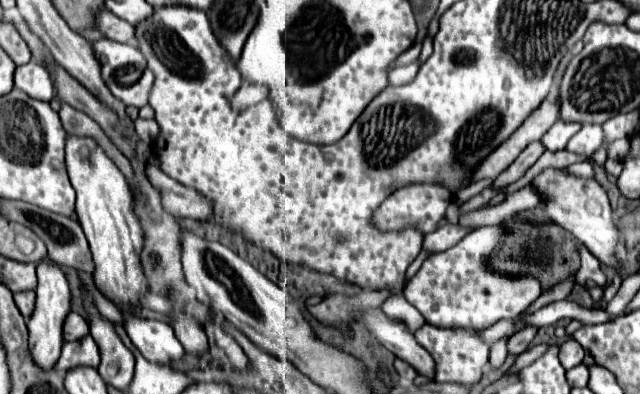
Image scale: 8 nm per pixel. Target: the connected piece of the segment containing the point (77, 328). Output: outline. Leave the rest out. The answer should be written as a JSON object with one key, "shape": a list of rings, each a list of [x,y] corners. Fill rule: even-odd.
{"shape":[[[70,312],[66,322],[64,322],[64,340],[74,342],[74,340],[82,340],[88,334],[90,334],[88,332],[88,322],[80,314]]]}

